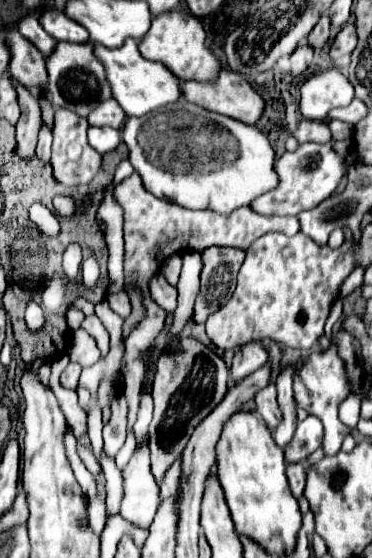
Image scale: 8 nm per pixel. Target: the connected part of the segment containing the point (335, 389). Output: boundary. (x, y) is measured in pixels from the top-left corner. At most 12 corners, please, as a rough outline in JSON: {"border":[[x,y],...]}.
{"border":[[335,345],[295,372],[295,404],[325,426],[323,450],[341,450],[351,428],[339,404],[351,380]]}

